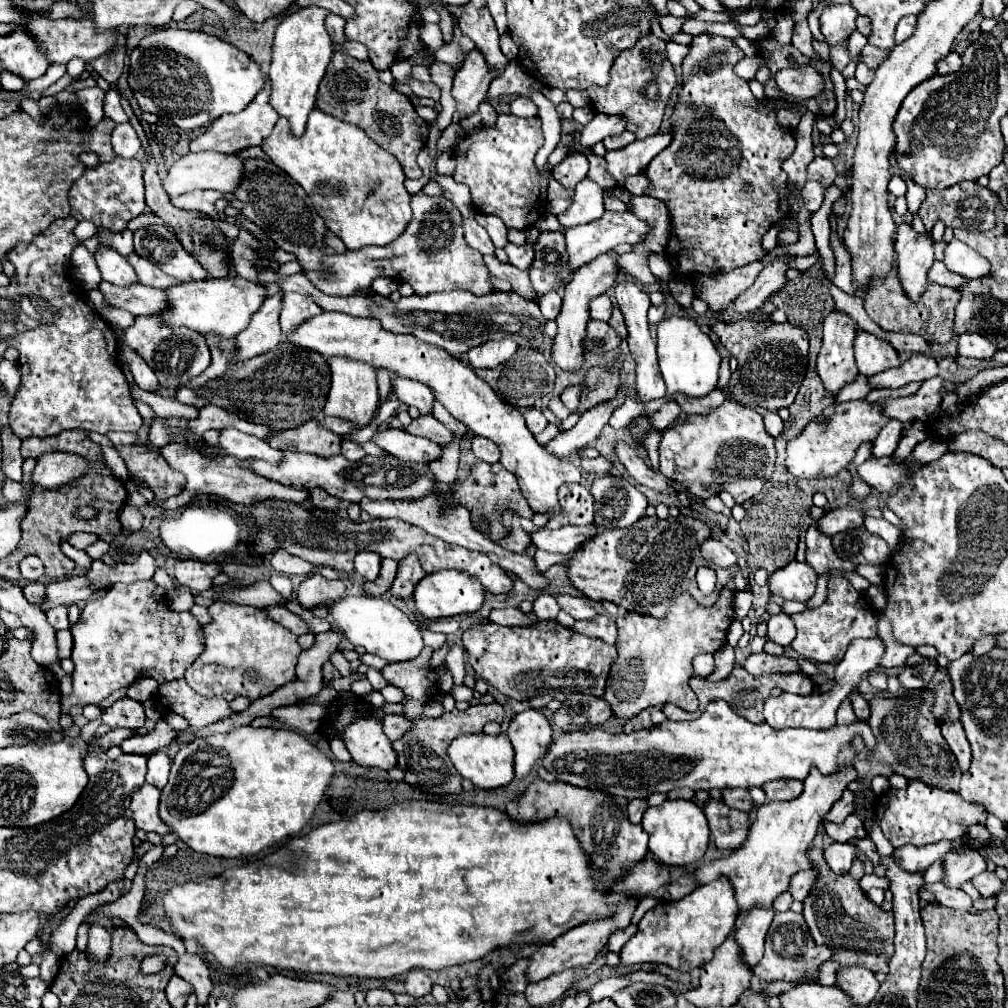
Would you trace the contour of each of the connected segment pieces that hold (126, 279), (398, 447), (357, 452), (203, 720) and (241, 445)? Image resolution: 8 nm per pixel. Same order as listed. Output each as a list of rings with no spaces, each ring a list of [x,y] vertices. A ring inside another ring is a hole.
[[[99,244],[97,252],[95,252],[95,260],[97,266],[101,270],[101,278],[117,284],[117,286],[129,286],[137,282],[137,276],[131,268],[131,264],[127,262],[127,258],[123,254],[119,254],[117,250],[113,250],[107,244]]]
[[[401,428],[377,430],[371,440],[385,452],[389,452],[405,462],[427,462],[427,460],[431,462],[431,460],[441,458],[439,444],[435,444],[427,438],[421,438],[421,436],[413,436]]]
[[[343,438],[343,442],[341,442],[341,454],[343,454],[347,460],[351,460],[351,462],[357,462],[357,460],[361,460],[361,458],[367,456],[367,452],[365,452],[359,444],[355,444],[355,442],[351,442],[351,440],[345,440],[345,438]]]
[[[185,678],[161,684],[159,694],[161,694],[161,700],[167,700],[171,710],[177,712],[179,716],[183,716],[195,730],[199,730],[207,724],[213,724],[213,722],[221,720],[223,716],[233,714],[229,702],[225,702],[223,698],[217,698],[217,696],[205,698],[205,696],[197,694],[185,682]]]
[[[221,428],[219,430],[219,444],[227,450],[227,454],[237,458],[261,458],[271,464],[277,464],[281,460],[281,452],[271,448],[265,440],[255,438],[251,434],[243,434],[235,428]]]

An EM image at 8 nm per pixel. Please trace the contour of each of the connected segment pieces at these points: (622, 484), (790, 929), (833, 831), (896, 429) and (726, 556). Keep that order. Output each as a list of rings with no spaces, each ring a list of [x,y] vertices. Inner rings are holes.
[[[605,476],[591,486],[595,496],[595,524],[601,528],[625,528],[645,516],[647,498],[625,476]]]
[[[777,912],[771,928],[767,932],[765,938],[765,954],[761,958],[761,962],[753,968],[753,974],[763,980],[763,982],[775,982],[775,980],[799,980],[803,978],[803,974],[817,974],[819,964],[823,964],[825,960],[829,960],[831,952],[825,946],[817,946],[813,942],[813,938],[809,936],[807,924],[803,920],[803,914],[795,914],[795,912]]]
[[[857,814],[847,816],[847,820],[843,824],[833,824],[833,822],[825,822],[825,832],[835,840],[835,842],[849,842],[855,838],[865,838],[867,830],[861,822],[861,818]]]
[[[889,418],[885,428],[881,428],[879,436],[873,442],[873,456],[891,456],[897,448],[897,442],[903,432],[903,422],[897,418]]]
[[[709,538],[701,544],[701,554],[705,556],[705,560],[713,562],[717,568],[733,568],[737,562],[735,554],[723,542],[713,540],[713,538]]]

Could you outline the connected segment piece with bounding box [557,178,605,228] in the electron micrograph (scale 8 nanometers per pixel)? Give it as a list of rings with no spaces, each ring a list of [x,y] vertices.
[[[585,178],[575,188],[573,204],[563,214],[559,214],[557,220],[563,228],[571,228],[599,220],[603,212],[603,190],[591,178]]]

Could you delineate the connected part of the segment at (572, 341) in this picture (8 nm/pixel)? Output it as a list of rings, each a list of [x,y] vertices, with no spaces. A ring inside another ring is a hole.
[[[607,252],[595,258],[593,262],[581,266],[577,272],[573,272],[569,284],[565,286],[563,292],[563,308],[557,316],[557,336],[553,344],[553,360],[559,368],[563,370],[577,370],[583,364],[583,346],[581,340],[585,336],[585,326],[589,322],[589,302],[591,298],[605,294],[609,288],[613,288],[617,274],[619,274],[619,264],[617,264],[617,252]]]

